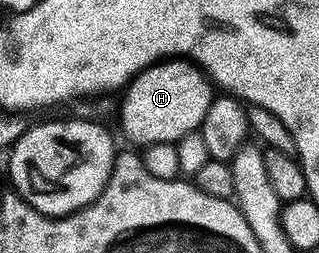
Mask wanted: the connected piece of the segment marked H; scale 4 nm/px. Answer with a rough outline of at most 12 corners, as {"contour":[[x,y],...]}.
{"contour":[[173,57],[140,72],[118,105],[146,148],[199,132],[214,84]]}

